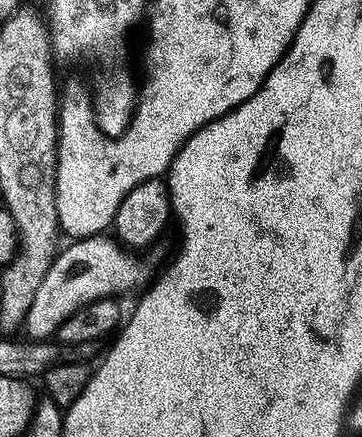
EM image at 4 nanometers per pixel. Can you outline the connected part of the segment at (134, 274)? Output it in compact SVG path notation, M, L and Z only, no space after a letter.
M95 236L92 238L79 238L77 240L71 241L69 243L71 246L63 245L59 249L58 253L54 255L54 262L48 268L48 272L44 272L44 280L40 280L40 288L36 288L36 296L32 296L32 304L28 308L26 317L24 319L24 330L27 330L29 337L34 340L46 340L51 336L57 335L58 327L61 326L62 322L66 321L68 318L72 317L81 306L87 306L93 302L98 302L102 298L108 298L111 300L117 299L119 296L117 294L130 294L133 290L141 291L143 287L147 285L148 277L146 278L146 266L137 258L137 253L131 252L127 247L119 244L113 237L110 236Z

